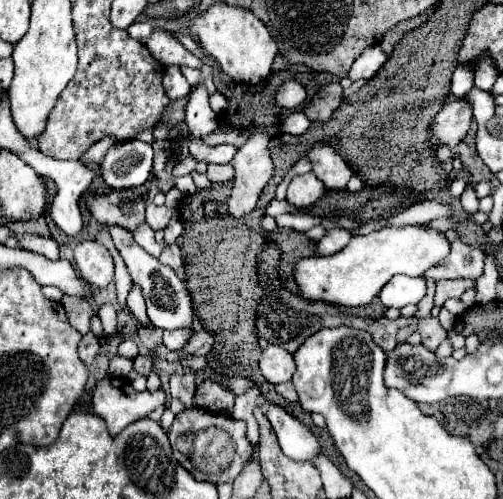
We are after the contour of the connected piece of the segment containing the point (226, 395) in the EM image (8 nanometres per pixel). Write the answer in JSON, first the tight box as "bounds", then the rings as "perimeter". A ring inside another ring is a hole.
{"bounds":[194,380,234,414],"perimeter":[[[206,380],[196,390],[194,406],[216,412],[216,414],[226,414],[226,412],[232,412],[234,394],[230,390],[226,390],[224,386],[220,386],[218,382]]]}

